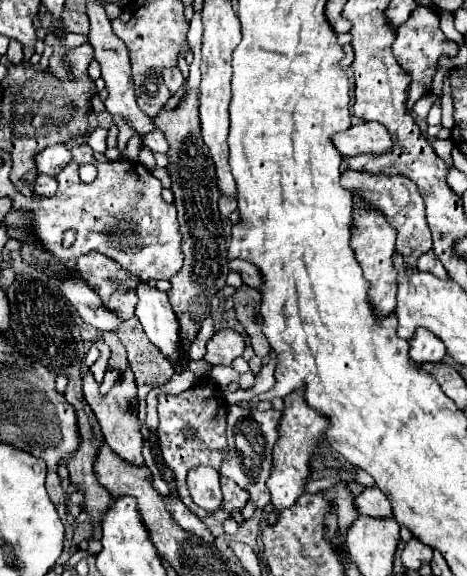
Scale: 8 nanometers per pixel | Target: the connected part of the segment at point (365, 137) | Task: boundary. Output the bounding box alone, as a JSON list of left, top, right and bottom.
[332,122,392,158]

